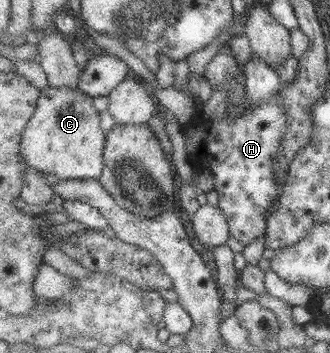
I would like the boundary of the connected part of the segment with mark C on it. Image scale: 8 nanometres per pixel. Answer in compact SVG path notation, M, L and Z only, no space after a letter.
M66 86L41 90L38 100L38 110L31 117L22 142L22 157L27 166L46 174L54 174L60 180L99 179L102 176L104 150L107 142L107 132L101 128L101 114L93 106L93 97L87 93Z

